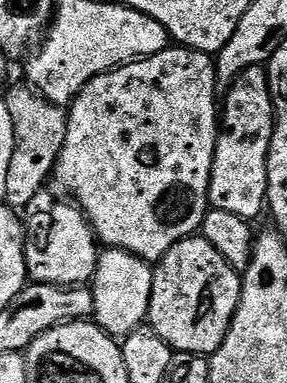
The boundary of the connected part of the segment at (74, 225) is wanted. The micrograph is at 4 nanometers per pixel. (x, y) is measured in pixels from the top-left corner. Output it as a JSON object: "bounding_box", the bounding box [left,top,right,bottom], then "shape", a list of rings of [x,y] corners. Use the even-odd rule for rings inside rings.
{"bounding_box":[25,192,101,286],"shape":[[[42,192],[25,210],[25,264],[32,283],[82,286],[95,276],[95,265],[101,253],[96,236],[87,222],[87,215],[74,201],[66,201]]]}

